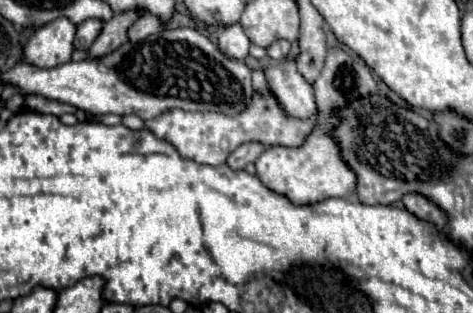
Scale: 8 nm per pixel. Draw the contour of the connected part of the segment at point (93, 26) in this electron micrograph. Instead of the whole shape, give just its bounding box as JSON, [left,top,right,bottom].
[74,19,104,49]

